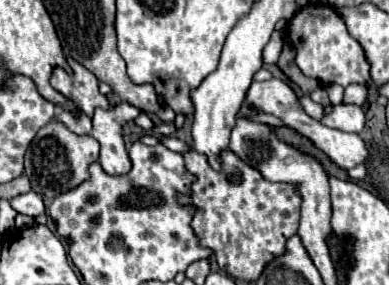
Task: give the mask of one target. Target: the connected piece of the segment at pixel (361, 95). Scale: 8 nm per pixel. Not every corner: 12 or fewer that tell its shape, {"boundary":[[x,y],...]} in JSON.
{"boundary":[[345,87],[343,103],[363,105],[367,101],[367,87]]}

